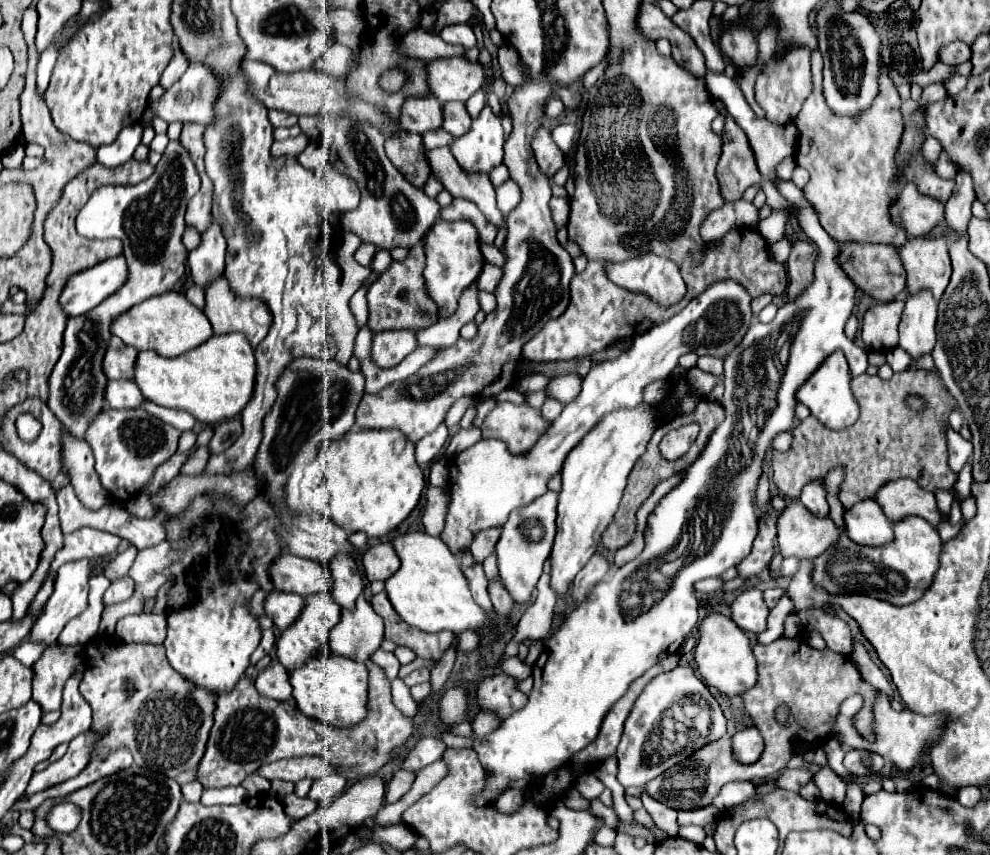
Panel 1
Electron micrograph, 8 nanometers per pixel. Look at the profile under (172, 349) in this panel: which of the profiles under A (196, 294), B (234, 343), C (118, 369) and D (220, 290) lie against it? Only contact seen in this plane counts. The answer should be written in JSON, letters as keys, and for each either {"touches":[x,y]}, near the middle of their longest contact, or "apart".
{"A":{"touches":[191,302]},"B":{"touches":[176,356]},"C":{"touches":[125,343]},"D":{"touches":[208,321]}}

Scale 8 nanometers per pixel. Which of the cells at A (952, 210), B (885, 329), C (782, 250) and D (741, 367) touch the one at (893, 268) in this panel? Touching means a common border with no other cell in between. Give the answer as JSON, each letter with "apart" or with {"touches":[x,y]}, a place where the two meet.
{"A":"apart","B":{"touches":[887,301]},"C":"apart","D":{"touches":[846,271]}}

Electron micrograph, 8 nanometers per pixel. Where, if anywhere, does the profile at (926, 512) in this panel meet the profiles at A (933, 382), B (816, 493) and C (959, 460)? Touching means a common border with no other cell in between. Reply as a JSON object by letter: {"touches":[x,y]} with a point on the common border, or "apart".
{"A":{"touches":[904,477]},"B":"apart","C":"apart"}

